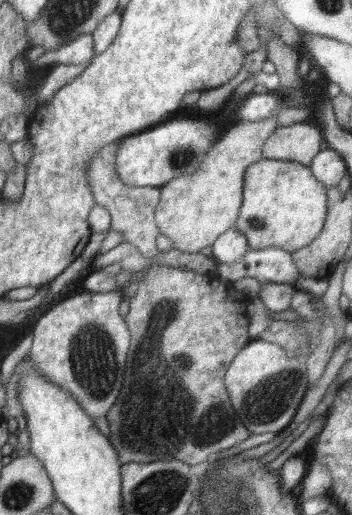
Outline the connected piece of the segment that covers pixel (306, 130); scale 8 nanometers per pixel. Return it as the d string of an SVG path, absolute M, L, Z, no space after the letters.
M304 122L277 127L263 145L264 158L309 165L321 150L321 130Z

